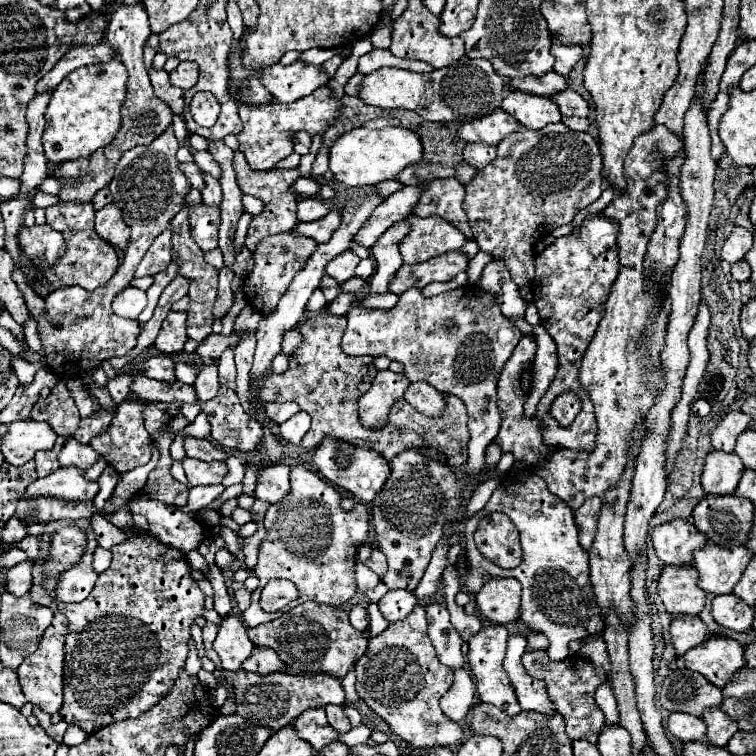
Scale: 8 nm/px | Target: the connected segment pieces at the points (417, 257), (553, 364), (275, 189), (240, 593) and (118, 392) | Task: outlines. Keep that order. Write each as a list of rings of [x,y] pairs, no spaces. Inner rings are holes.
[[[409,214],[405,220],[411,224],[411,232],[399,242],[405,264],[427,262],[429,258],[459,250],[467,242],[467,238],[463,238],[463,232],[455,230],[441,216],[419,218],[415,214]]]
[[[535,326],[533,336],[537,340],[537,356],[533,364],[533,388],[529,392],[529,400],[524,404],[525,416],[533,416],[536,412],[539,398],[547,392],[549,384],[553,382],[559,360],[557,360],[557,344],[545,330],[545,326]]]
[[[235,152],[235,172],[237,172],[237,184],[241,188],[243,194],[251,194],[255,198],[261,198],[265,202],[265,210],[255,216],[249,224],[249,232],[245,238],[245,246],[255,252],[255,244],[259,244],[259,240],[271,236],[271,230],[291,230],[297,224],[297,216],[295,216],[295,206],[297,206],[297,194],[291,192],[291,184],[299,178],[297,170],[281,170],[275,168],[271,172],[253,172],[253,168],[247,166],[247,160],[243,156],[243,152]]]
[[[237,586],[233,596],[235,596],[235,604],[237,604],[237,610],[239,610],[239,612],[247,610],[247,606],[249,606],[249,600],[251,600],[251,592],[249,592],[247,588],[243,588],[243,586]]]
[[[123,374],[115,378],[115,380],[108,380],[107,389],[113,402],[119,405],[125,400],[129,391],[127,388],[131,385],[135,378],[135,375]]]

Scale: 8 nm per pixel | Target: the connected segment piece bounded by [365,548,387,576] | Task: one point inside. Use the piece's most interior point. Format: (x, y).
(376, 562)

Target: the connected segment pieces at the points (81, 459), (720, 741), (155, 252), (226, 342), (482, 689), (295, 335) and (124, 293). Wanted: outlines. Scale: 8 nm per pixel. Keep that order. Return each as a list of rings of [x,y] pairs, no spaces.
[[[69,438],[65,442],[65,446],[59,454],[59,464],[63,468],[69,468],[69,466],[79,468],[87,480],[97,480],[101,476],[103,468],[107,466],[103,456],[99,456],[91,446],[81,444],[73,438]]]
[[[707,708],[703,712],[703,720],[707,724],[707,740],[713,746],[727,746],[729,738],[739,730],[721,708]]]
[[[169,222],[167,228],[155,238],[151,248],[139,262],[135,276],[155,276],[157,272],[167,268],[167,264],[171,262],[171,234],[173,234],[173,228]]]
[[[233,332],[231,336],[211,334],[211,336],[207,336],[203,342],[197,344],[195,354],[197,354],[201,360],[217,360],[227,346],[237,346],[237,340],[239,340],[239,336],[237,336],[235,332]]]
[[[489,626],[483,628],[481,632],[477,632],[467,644],[469,644],[469,666],[471,666],[471,674],[477,682],[477,694],[481,702],[493,704],[497,708],[503,708],[503,712],[507,714],[519,714],[519,702],[515,696],[515,690],[511,690],[509,678],[503,672],[503,658],[505,658],[505,644],[507,644],[507,630],[503,626]]]
[[[291,328],[291,332],[285,332],[283,342],[281,342],[283,354],[285,354],[285,356],[291,356],[291,354],[299,348],[301,340],[303,340],[303,336],[299,336],[299,328]]]
[[[127,286],[123,288],[115,300],[113,300],[113,312],[121,318],[137,318],[147,306],[147,296],[143,290],[135,288],[135,286]]]

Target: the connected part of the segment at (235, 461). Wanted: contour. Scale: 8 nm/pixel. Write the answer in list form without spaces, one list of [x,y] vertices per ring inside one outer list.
[[[231,454],[229,460],[227,460],[225,464],[227,464],[229,470],[227,470],[225,478],[223,478],[223,484],[225,484],[225,486],[231,486],[231,484],[243,482],[243,476],[245,476],[245,464],[243,464],[235,454]]]

